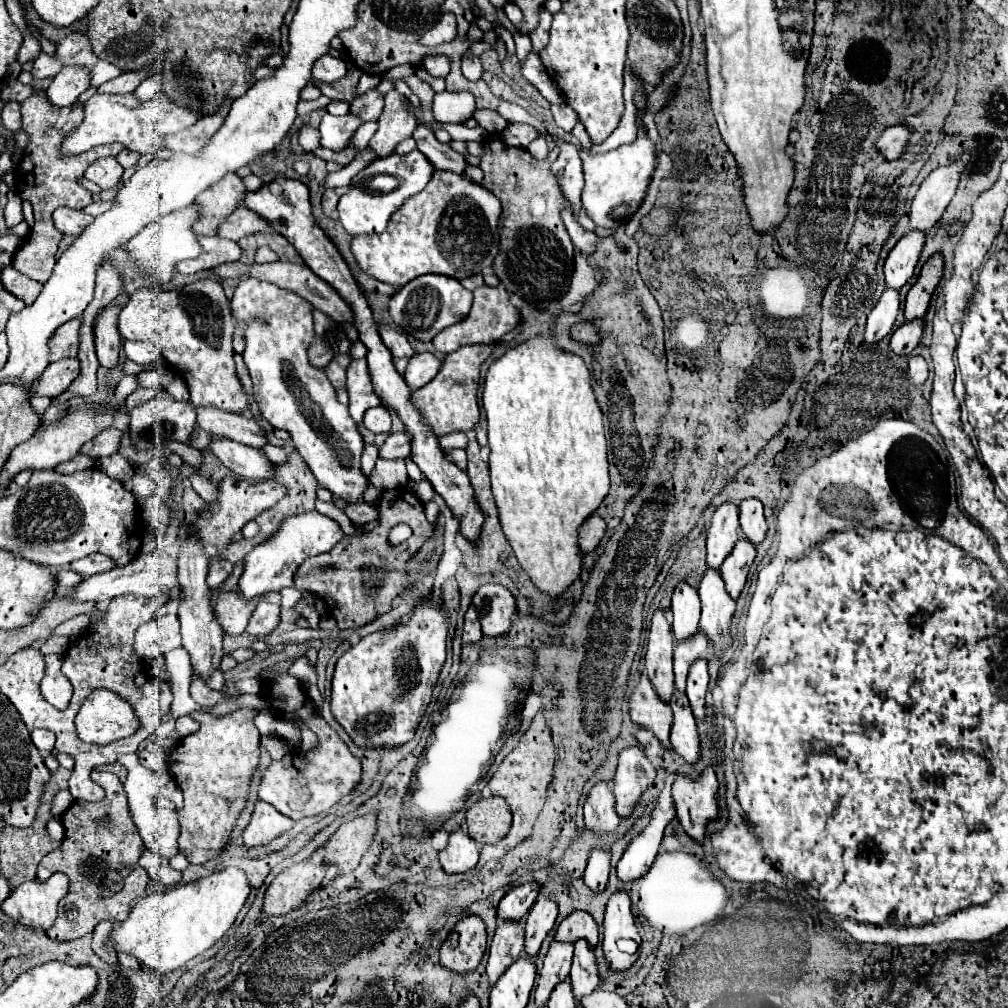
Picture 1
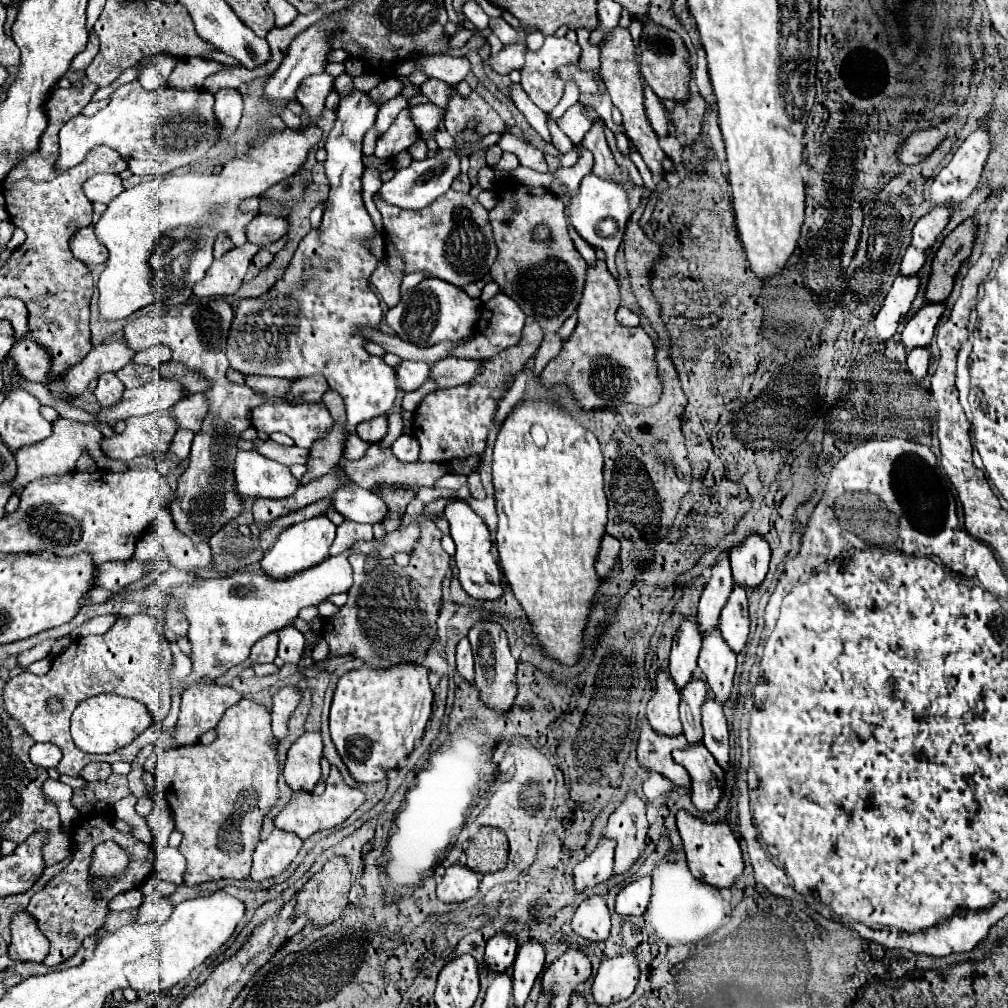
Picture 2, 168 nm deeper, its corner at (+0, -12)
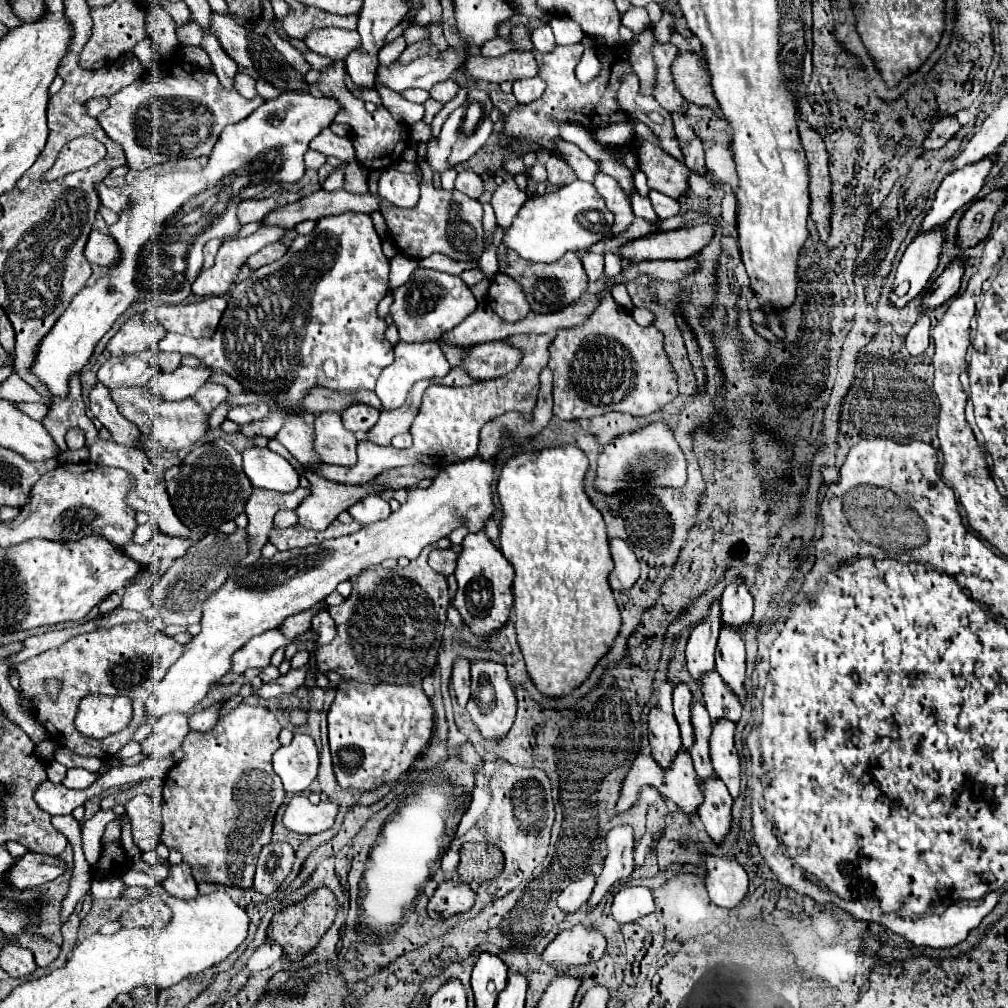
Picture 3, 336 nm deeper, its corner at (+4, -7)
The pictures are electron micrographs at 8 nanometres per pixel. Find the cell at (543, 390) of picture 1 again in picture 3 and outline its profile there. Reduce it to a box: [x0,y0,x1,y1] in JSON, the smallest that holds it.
[498,445,620,699]

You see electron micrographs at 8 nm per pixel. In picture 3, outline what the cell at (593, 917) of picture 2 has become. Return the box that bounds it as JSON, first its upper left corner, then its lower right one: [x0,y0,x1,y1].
[542,925,606,973]

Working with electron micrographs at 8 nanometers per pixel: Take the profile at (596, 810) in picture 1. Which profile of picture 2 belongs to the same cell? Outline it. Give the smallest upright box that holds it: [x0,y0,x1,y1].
[574,836,616,890]

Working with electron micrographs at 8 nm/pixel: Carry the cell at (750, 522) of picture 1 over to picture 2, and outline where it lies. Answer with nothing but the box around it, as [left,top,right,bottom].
[730,534,770,588]

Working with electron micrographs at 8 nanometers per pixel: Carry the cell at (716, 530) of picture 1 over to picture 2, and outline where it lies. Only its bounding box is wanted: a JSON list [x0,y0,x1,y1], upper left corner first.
[698,550,734,634]

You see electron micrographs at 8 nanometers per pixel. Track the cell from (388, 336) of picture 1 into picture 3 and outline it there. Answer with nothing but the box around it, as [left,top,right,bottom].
[376,341,450,411]

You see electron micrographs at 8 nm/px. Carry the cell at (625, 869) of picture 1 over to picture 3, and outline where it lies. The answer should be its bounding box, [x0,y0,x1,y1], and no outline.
[612,887,654,923]

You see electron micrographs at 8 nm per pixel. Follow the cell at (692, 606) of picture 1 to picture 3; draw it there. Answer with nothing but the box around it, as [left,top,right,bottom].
[672,683,694,751]

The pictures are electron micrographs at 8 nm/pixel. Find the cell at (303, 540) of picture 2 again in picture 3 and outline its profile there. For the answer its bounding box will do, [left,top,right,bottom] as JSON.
[267,438,388,531]

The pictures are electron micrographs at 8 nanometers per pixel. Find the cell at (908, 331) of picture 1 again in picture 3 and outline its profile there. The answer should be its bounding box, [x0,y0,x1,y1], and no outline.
[924,259,964,309]

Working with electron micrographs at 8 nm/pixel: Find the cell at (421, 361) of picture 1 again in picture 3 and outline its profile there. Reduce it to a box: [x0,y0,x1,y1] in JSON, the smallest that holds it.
[464,341,522,379]

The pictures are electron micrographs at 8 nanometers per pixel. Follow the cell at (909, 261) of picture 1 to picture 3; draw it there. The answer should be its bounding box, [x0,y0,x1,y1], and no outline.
[922,155,996,231]

